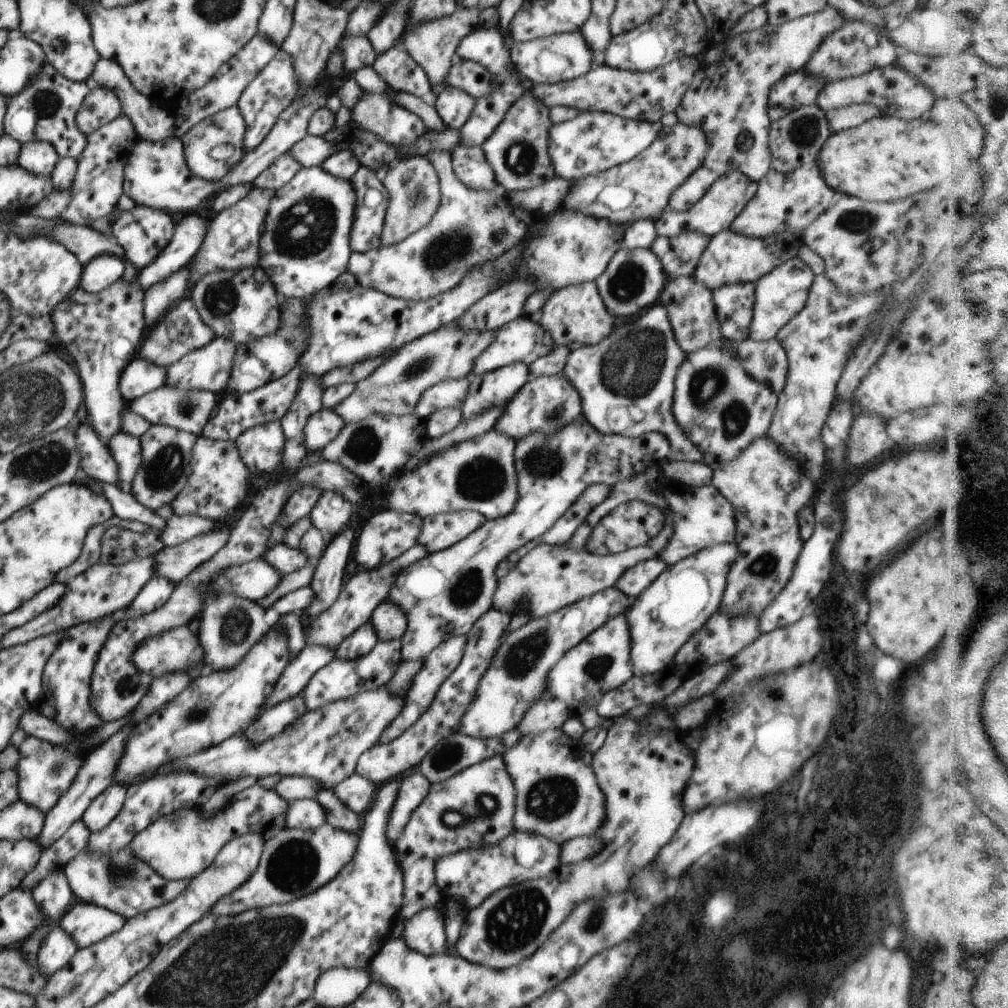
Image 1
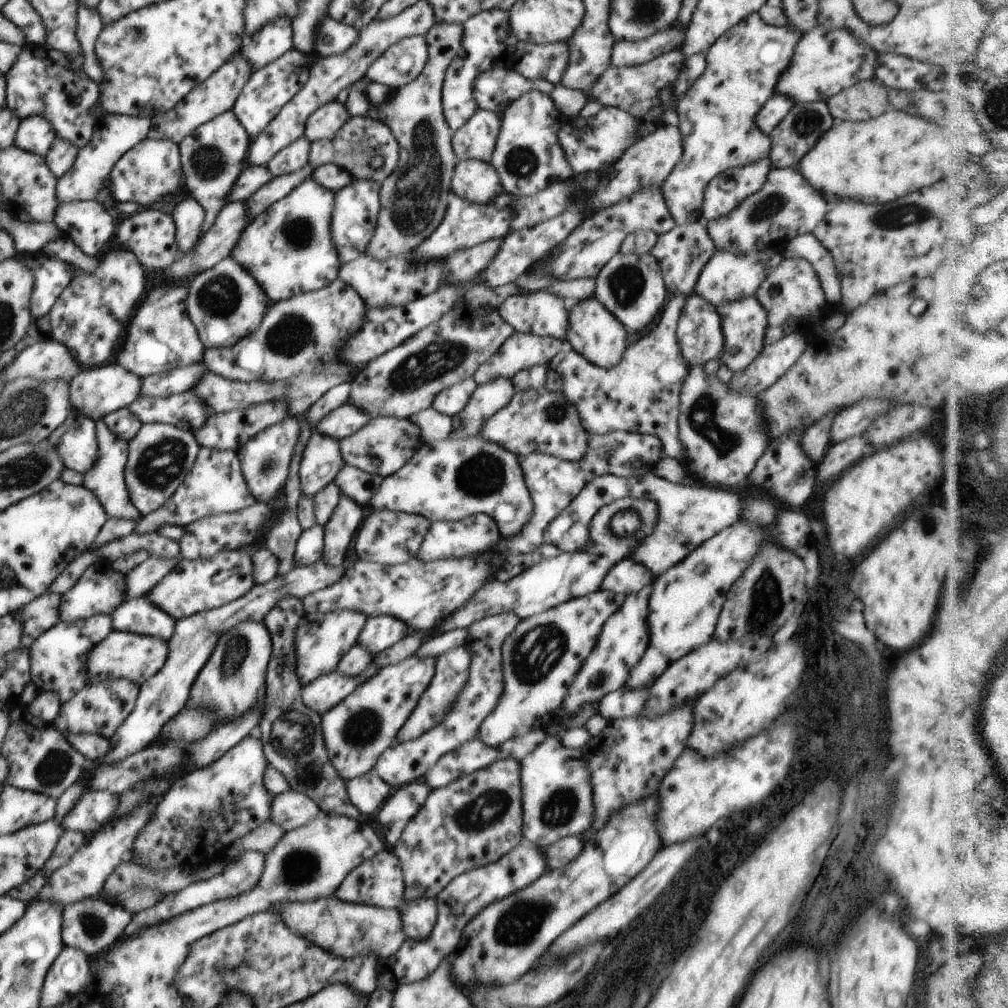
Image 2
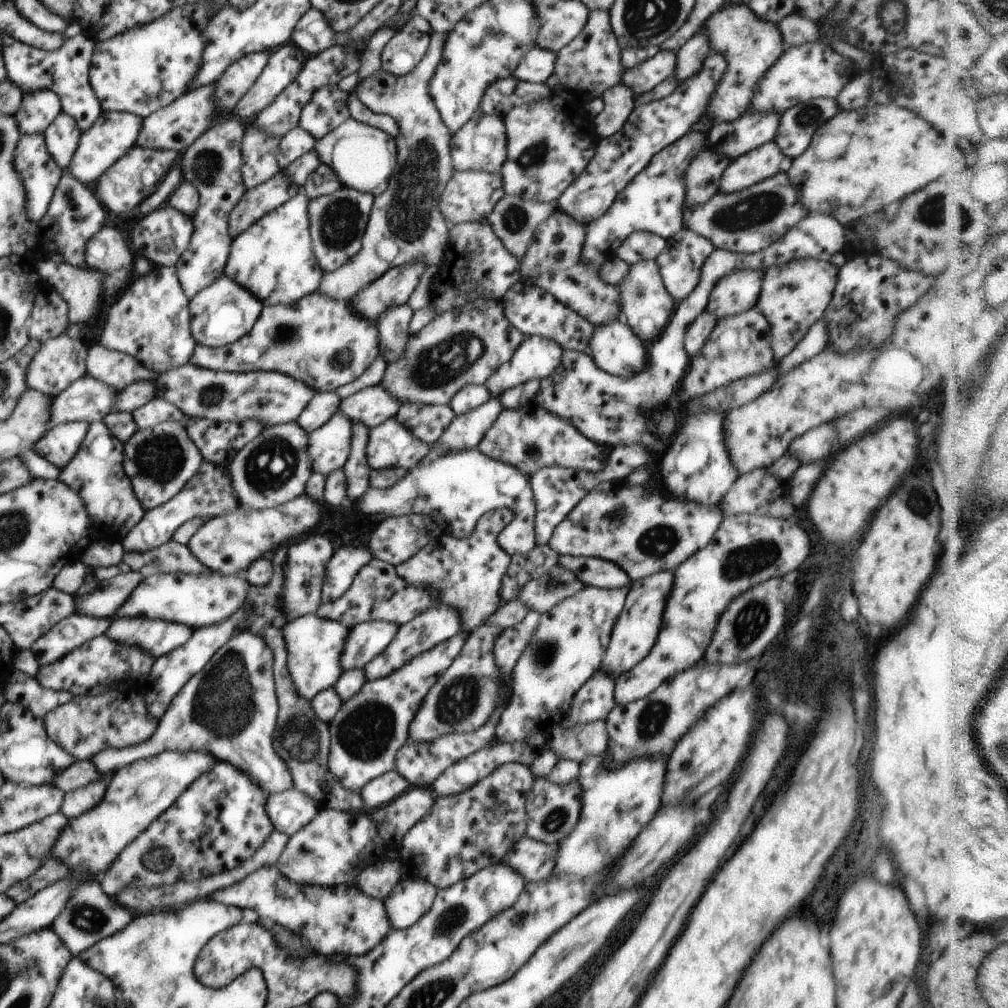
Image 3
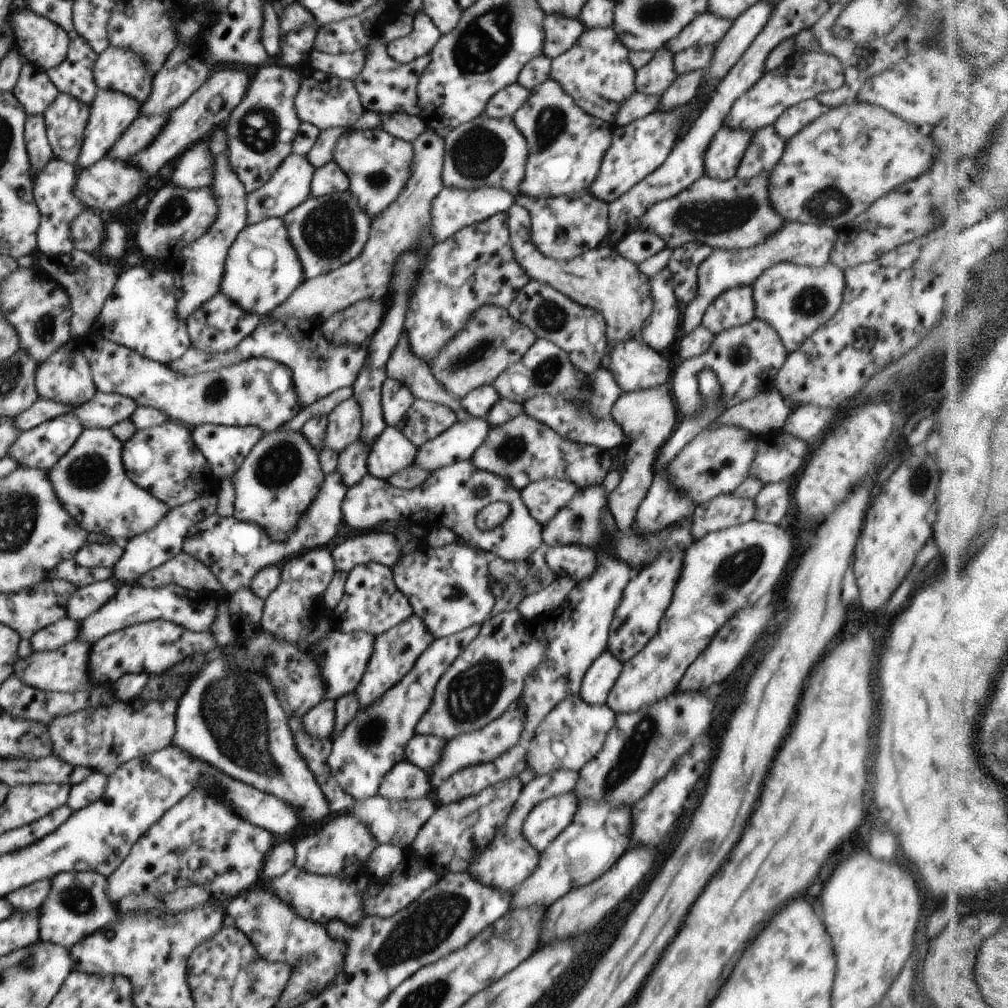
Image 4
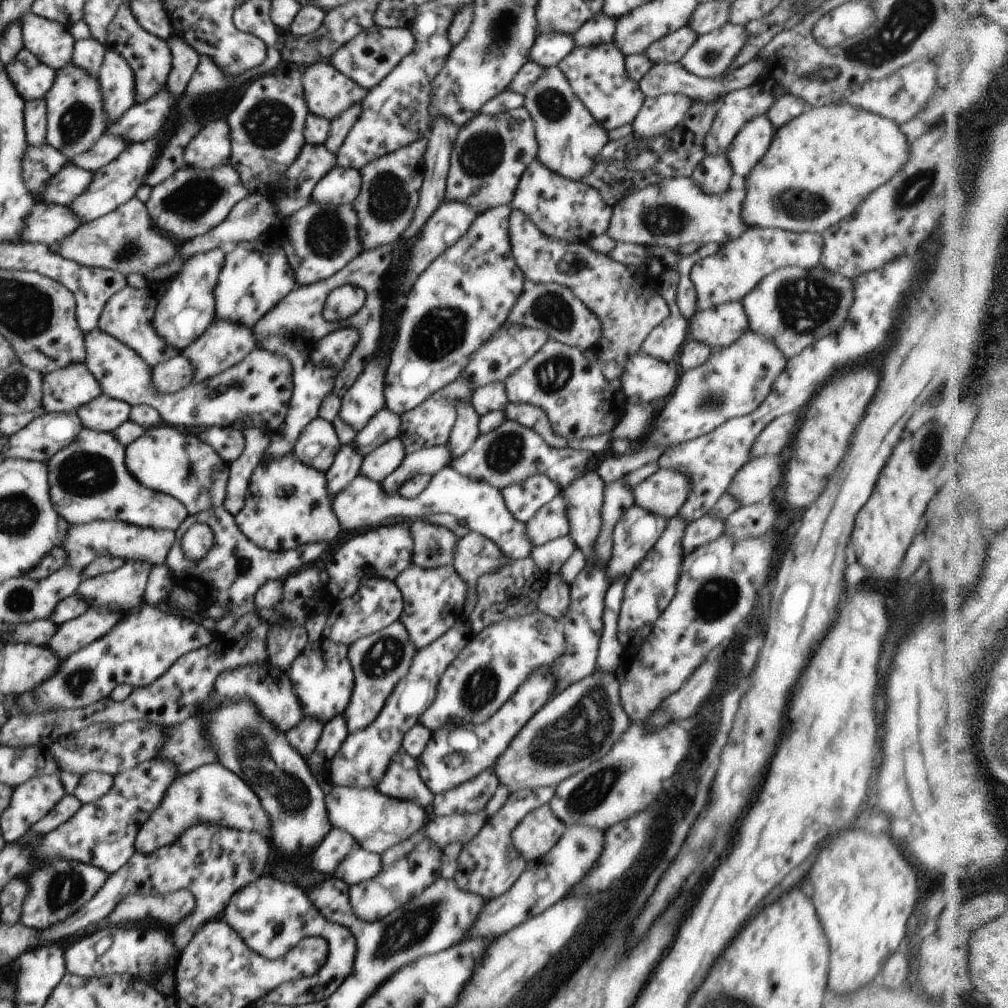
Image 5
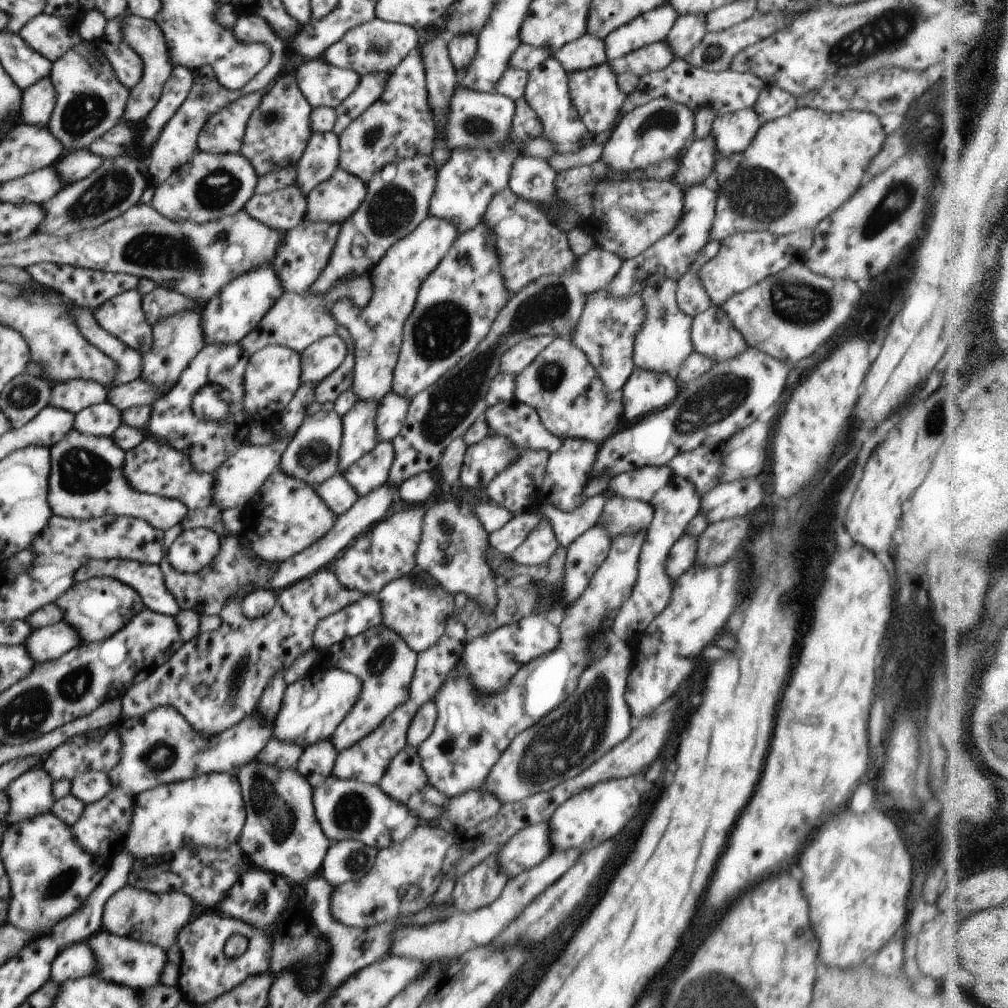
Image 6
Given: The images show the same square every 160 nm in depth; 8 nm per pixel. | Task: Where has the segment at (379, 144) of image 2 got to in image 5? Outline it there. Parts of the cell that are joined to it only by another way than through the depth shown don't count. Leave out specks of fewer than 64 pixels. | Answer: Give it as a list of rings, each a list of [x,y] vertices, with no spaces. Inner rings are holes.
[[[427,137],[385,154],[361,168],[361,189],[353,202],[358,217],[358,238],[362,251],[392,245],[410,226],[418,206],[424,178]]]

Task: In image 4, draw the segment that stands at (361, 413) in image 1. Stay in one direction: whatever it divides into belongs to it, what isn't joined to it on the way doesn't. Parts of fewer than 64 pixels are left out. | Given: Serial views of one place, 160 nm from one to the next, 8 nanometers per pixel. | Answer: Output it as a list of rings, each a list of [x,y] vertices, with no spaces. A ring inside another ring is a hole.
[[[486,304],[480,310],[472,314],[472,319],[465,326],[465,330],[460,335],[456,335],[446,346],[428,362],[432,378],[436,378],[443,387],[455,394],[458,398],[463,399],[466,394],[475,388],[492,385],[493,382],[508,367],[512,367],[526,354],[526,351],[536,342],[537,336],[528,328],[528,325],[518,322],[518,319],[510,317],[506,308],[502,306],[492,306]]]

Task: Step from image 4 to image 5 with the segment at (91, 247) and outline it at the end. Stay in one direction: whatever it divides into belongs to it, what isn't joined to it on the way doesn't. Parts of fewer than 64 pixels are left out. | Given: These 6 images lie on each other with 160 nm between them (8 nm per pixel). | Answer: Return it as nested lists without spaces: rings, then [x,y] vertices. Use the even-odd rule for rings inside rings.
[[[36,202],[28,216],[20,236],[24,242],[42,242],[50,246],[82,225],[66,205]]]

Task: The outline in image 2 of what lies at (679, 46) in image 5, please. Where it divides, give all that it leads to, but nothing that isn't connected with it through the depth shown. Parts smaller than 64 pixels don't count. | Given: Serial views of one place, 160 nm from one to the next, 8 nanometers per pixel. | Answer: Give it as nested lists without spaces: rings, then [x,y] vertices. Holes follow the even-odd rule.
[[[759,12],[749,14],[736,26],[720,36],[718,42],[704,53],[707,65],[704,73],[680,99],[677,115],[680,119],[683,136],[683,153],[672,172],[663,182],[663,195],[676,225],[684,226],[703,220],[703,198],[708,183],[725,170],[732,167],[749,165],[769,158],[771,142],[769,135],[763,133],[755,123],[756,113],[772,97],[779,76],[788,68],[794,54],[794,47],[803,32],[788,27],[777,27],[764,20]]]

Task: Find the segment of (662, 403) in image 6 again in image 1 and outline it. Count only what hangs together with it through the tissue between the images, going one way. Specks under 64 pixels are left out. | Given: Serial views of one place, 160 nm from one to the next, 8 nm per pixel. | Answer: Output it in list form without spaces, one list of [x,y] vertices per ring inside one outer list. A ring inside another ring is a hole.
[[[595,281],[560,288],[541,308],[538,322],[552,336],[555,345],[575,350],[584,346],[599,345],[614,327],[614,316],[606,308]]]

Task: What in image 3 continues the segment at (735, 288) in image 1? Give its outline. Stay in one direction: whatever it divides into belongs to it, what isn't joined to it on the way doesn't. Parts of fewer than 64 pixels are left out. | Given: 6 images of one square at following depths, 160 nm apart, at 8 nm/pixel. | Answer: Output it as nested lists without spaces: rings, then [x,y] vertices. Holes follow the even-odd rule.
[[[757,306],[724,320],[718,319],[699,356],[690,362],[690,368],[682,378],[680,402],[688,402],[690,398],[712,392],[718,386],[726,386],[768,371],[775,366],[776,361],[771,345],[770,323]]]

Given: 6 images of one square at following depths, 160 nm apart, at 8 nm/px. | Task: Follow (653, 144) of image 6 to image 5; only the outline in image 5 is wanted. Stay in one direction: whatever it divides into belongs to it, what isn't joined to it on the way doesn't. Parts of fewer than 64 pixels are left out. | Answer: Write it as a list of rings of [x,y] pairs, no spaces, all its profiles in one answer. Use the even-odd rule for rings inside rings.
[[[666,93],[645,97],[642,108],[631,124],[631,134],[642,141],[650,141],[670,132],[685,120],[693,100],[682,93]]]

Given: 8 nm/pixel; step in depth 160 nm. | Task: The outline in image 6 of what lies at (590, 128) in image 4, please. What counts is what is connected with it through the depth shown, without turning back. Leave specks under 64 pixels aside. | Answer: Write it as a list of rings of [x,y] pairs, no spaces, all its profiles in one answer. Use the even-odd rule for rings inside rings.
[[[552,54],[542,64],[529,71],[523,94],[523,97],[543,122],[541,136],[546,135],[551,138],[558,154],[575,153],[586,148],[583,146],[583,140],[588,130],[586,125],[580,120],[577,110],[572,104],[568,83],[569,74],[564,70],[564,67],[558,62],[554,54]]]

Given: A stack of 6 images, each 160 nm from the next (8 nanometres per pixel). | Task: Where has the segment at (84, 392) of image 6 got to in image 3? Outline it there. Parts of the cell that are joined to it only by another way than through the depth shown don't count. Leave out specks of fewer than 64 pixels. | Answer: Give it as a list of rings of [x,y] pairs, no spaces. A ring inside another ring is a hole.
[[[68,333],[43,342],[26,369],[26,384],[30,389],[38,392],[42,391],[49,397],[55,397],[65,391],[75,380],[81,379],[87,374],[87,352],[88,349],[83,340],[78,337],[72,337]]]

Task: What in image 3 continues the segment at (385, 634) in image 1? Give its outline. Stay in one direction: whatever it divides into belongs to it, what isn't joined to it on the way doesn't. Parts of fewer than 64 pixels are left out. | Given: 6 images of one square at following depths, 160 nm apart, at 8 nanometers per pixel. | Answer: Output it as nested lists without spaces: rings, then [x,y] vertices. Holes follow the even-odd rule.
[[[368,621],[350,629],[341,657],[341,669],[363,670],[374,658],[386,650],[398,632],[396,623],[386,621]]]

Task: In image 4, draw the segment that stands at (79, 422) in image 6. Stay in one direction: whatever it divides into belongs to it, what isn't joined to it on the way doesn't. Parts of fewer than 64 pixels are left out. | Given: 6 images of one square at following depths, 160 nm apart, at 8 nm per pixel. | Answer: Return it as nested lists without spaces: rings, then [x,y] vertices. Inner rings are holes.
[[[97,391],[90,401],[78,406],[76,416],[83,429],[110,429],[122,420],[131,419],[136,408],[136,402],[132,398],[117,393]]]

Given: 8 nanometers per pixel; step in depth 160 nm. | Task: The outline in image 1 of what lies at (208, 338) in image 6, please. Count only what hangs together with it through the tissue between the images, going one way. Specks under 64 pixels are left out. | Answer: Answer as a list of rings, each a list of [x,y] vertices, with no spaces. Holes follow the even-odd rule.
[[[322,166],[303,167],[295,176],[270,198],[270,207],[260,236],[260,264],[276,292],[283,299],[303,299],[324,290],[336,282],[342,272],[346,273],[352,248],[350,230],[354,224],[356,192],[350,180],[338,178],[326,172]]]

